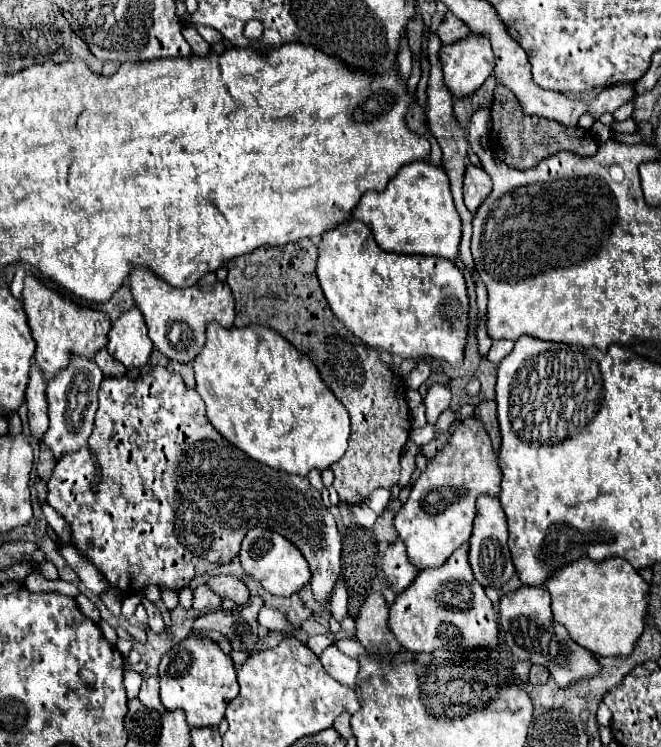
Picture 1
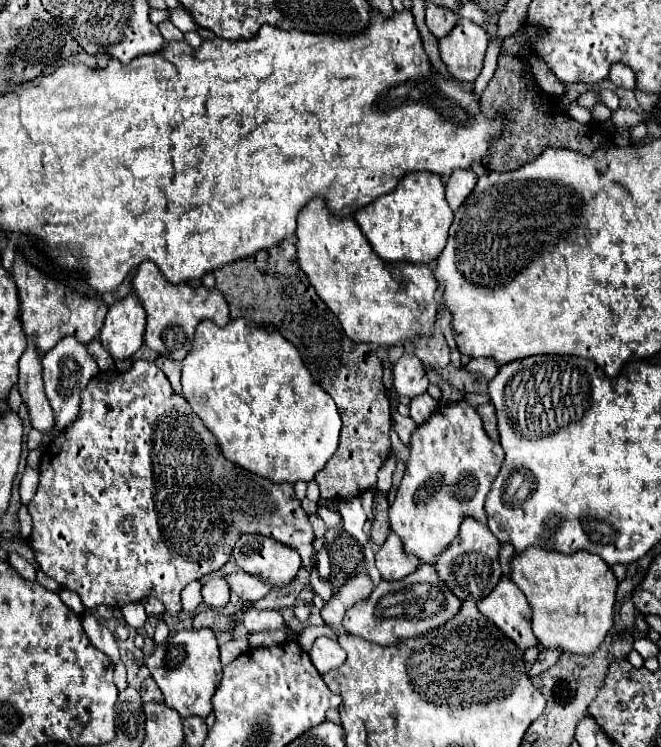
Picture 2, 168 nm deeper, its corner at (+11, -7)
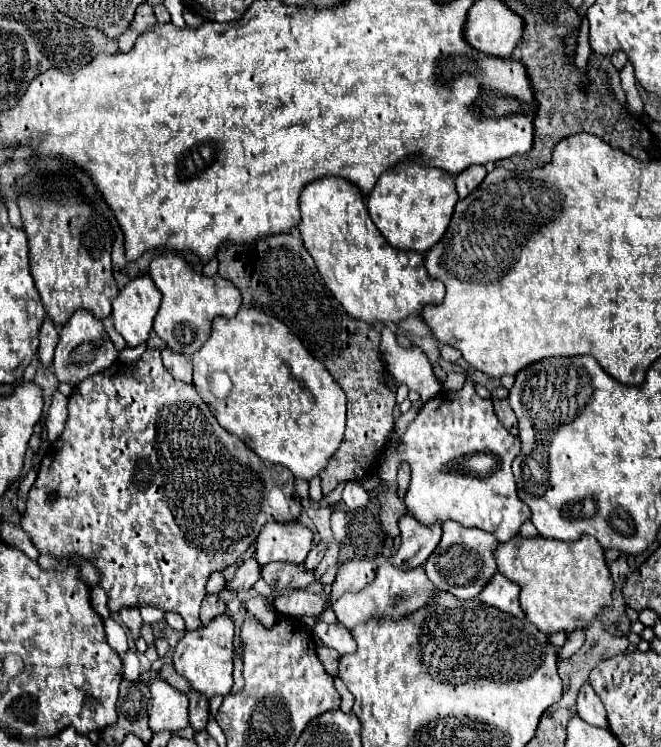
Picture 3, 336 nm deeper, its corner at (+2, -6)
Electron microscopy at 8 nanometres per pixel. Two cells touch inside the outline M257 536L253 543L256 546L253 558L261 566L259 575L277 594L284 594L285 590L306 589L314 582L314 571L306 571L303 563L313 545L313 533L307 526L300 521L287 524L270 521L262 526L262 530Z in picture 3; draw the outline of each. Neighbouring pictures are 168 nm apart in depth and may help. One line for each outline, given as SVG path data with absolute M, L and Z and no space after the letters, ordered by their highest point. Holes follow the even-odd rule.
M270 521L262 526L260 534L257 535L256 541L253 543L256 546L253 558L258 561L258 565L265 566L272 562L286 562L295 565L301 565L306 561L308 552L312 549L313 533L307 526L298 522L279 523Z
M272 562L262 566L259 575L277 594L284 594L285 590L306 589L315 579L314 571L306 571L304 563L295 565L286 562Z

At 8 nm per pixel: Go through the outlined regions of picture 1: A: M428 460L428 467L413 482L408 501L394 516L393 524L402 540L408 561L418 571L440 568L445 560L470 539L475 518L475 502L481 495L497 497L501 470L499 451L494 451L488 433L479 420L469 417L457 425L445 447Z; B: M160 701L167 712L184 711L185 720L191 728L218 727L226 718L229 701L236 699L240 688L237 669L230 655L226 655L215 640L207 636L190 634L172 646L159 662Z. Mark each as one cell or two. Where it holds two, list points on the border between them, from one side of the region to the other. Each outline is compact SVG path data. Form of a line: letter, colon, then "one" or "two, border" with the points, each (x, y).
A: one
B: one

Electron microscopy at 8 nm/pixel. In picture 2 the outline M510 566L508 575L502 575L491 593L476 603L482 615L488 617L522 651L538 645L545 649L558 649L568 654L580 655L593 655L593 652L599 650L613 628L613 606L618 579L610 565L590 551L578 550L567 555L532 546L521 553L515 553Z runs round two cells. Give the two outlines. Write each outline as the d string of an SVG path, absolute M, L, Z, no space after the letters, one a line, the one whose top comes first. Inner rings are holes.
M532 546L515 553L510 566L508 579L519 587L531 607L531 629L541 648L580 655L599 650L613 628L618 579L610 565L590 551L567 555Z
M502 575L491 593L476 604L481 614L513 640L517 648L526 651L528 647L539 645L531 629L531 607L508 575Z

